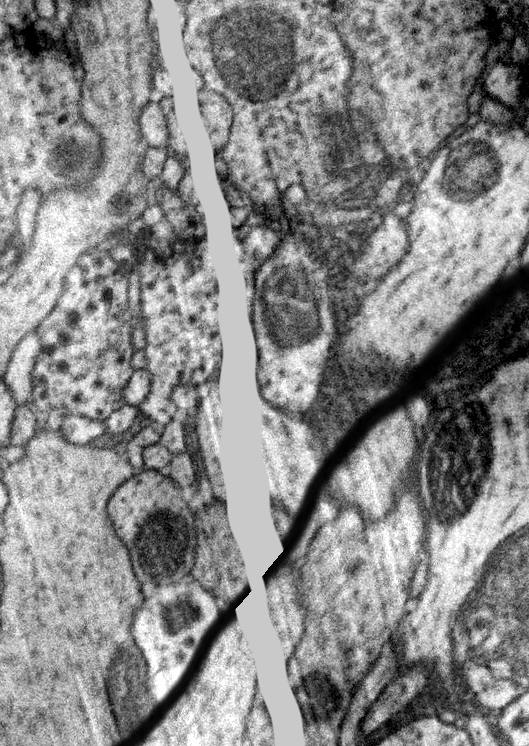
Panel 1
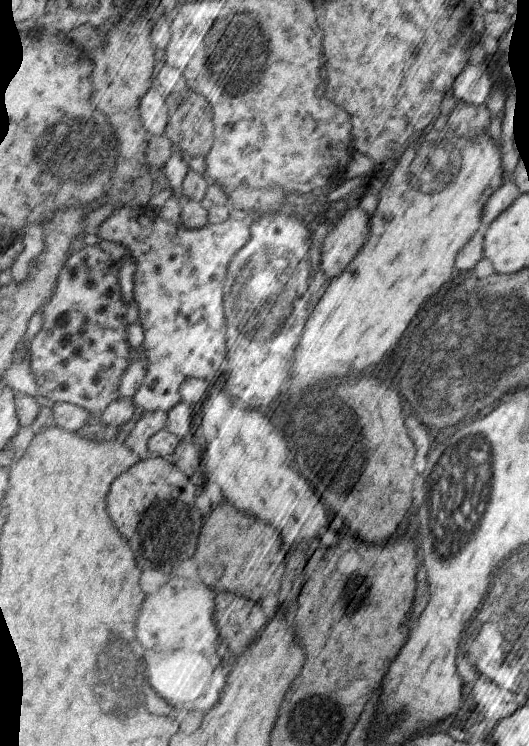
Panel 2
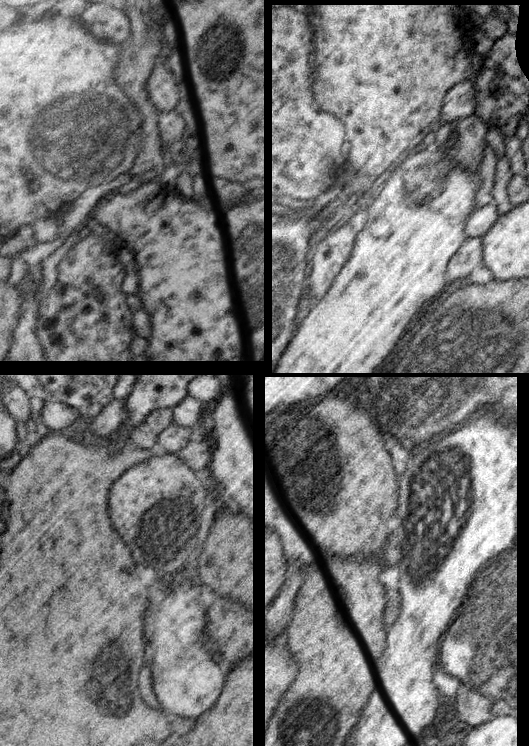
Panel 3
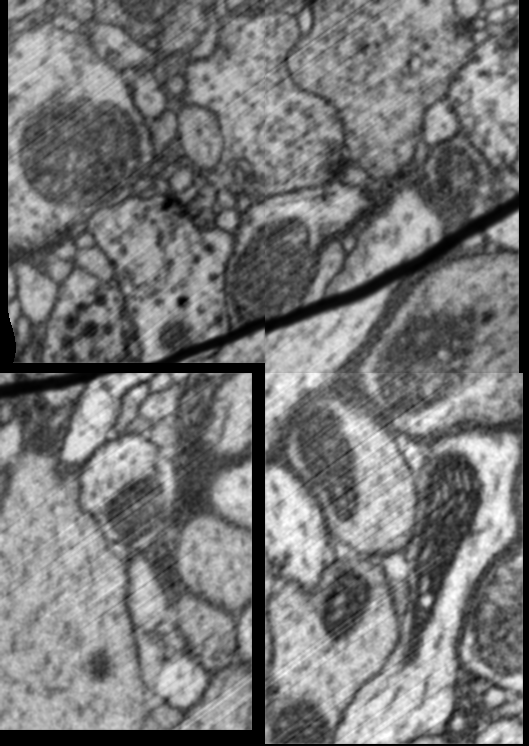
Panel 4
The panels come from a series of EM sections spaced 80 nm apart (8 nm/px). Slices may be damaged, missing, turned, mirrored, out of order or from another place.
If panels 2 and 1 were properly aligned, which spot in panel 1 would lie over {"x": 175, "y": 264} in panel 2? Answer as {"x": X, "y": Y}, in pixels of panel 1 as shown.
{"x": 172, "y": 275}

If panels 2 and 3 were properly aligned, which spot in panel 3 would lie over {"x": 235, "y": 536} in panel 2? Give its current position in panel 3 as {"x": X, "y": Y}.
{"x": 241, "y": 531}

